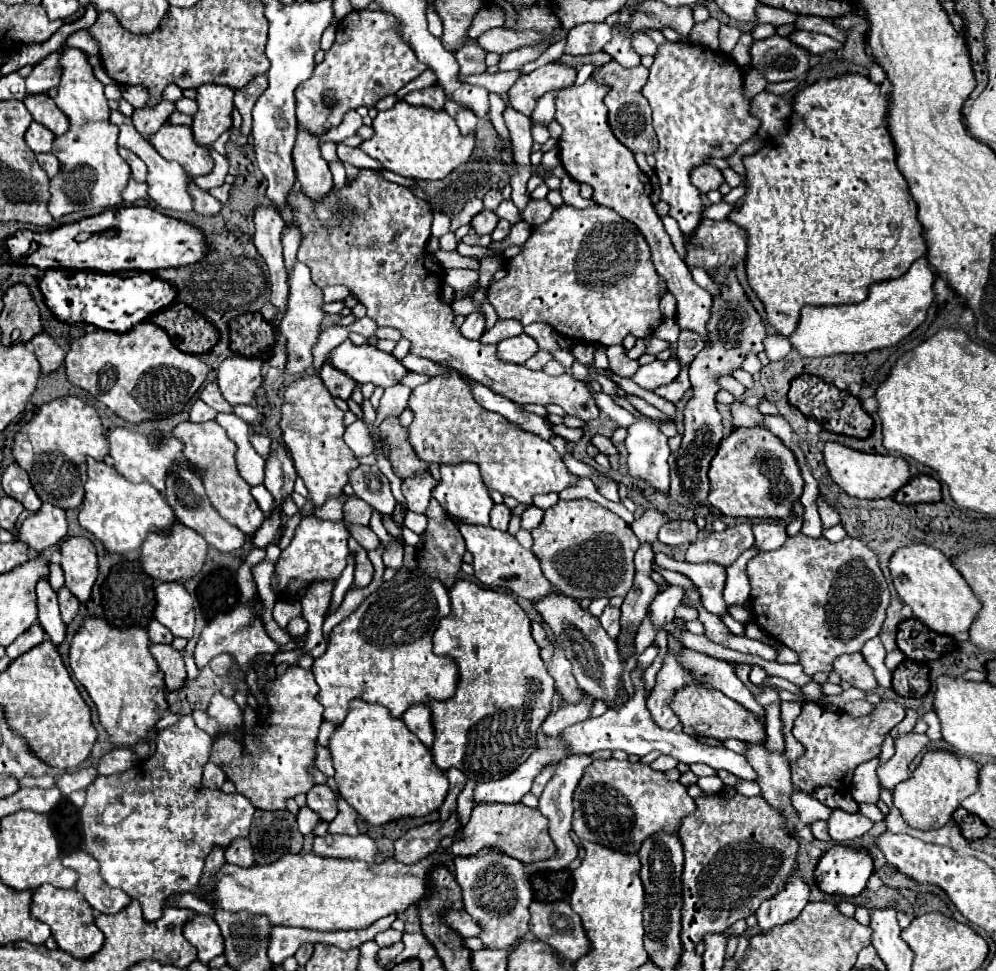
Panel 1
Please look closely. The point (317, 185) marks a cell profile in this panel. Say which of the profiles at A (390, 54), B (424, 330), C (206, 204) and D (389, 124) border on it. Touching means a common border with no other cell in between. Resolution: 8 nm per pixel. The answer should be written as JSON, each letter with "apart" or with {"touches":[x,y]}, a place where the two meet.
{"A":{"touches":[308,131]},"B":{"touches":[309,197]},"C":"apart","D":"apart"}

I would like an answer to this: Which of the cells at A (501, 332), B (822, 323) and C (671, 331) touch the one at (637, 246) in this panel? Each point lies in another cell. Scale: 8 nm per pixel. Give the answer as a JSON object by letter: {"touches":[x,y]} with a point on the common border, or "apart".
{"A":{"touches":[513,319]},"B":"apart","C":{"touches":[657,327]}}

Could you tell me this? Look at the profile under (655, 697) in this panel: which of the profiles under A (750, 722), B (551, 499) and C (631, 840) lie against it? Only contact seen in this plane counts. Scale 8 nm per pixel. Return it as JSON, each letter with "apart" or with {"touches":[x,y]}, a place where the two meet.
{"A":{"touches":[673,710]},"B":"apart","C":"apart"}

